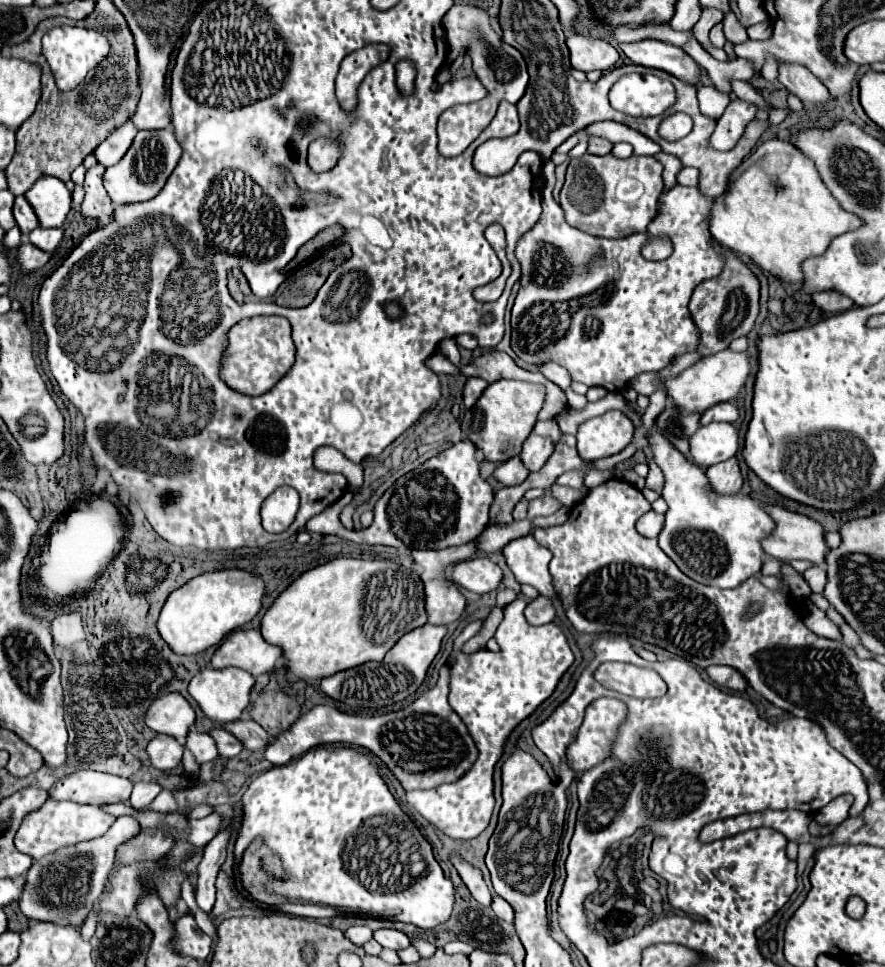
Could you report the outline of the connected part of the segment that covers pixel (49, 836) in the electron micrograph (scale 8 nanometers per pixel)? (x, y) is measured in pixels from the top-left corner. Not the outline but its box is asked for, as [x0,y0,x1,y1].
[15,799,115,859]

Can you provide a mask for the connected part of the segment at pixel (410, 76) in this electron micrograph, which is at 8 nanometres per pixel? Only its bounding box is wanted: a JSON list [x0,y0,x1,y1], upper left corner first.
[395,59,417,93]

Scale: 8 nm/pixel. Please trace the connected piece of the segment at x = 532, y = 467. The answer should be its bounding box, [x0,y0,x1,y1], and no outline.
[519,433,553,471]

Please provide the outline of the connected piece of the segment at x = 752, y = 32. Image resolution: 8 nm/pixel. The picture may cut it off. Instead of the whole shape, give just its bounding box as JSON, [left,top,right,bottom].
[747,21,773,39]

